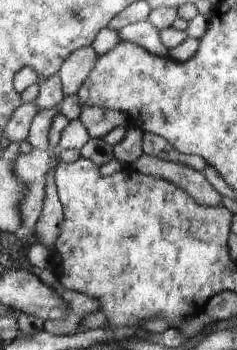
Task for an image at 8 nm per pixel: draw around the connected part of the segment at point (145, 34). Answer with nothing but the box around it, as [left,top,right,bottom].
[119,19,168,56]

